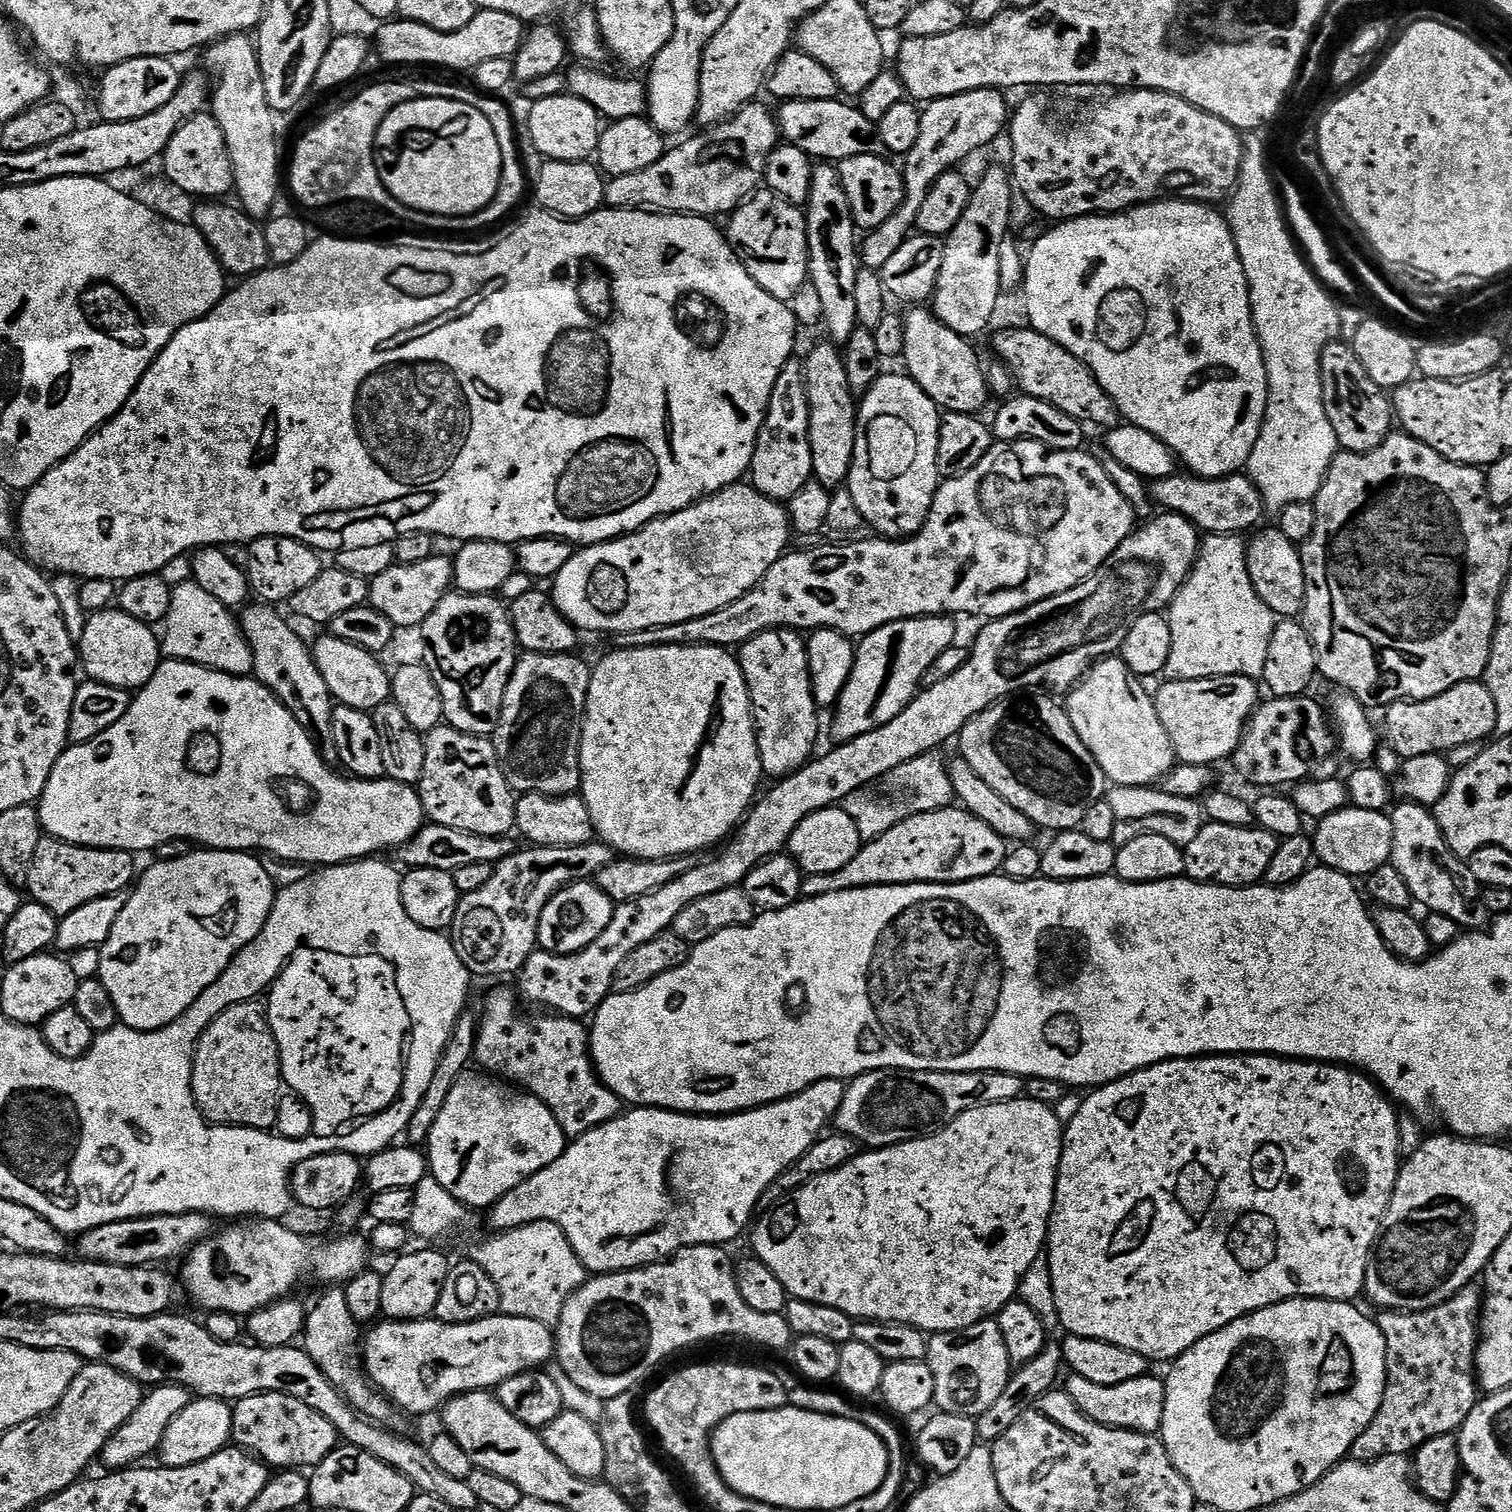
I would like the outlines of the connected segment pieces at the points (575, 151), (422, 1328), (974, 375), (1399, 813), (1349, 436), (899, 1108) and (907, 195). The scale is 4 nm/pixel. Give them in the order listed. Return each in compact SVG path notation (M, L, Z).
M565 94L554 98L542 98L531 105L528 112L528 136L549 160L588 160L595 153L602 131L602 117L582 98Z
M497 1314L494 1316L487 1316L481 1320L475 1320L469 1324L443 1324L442 1321L435 1318L426 1320L390 1320L385 1319L383 1322L377 1323L371 1329L372 1333L367 1333L366 1339L362 1344L362 1361L366 1369L367 1377L371 1383L375 1385L381 1393L384 1394L392 1402L397 1409L405 1408L408 1412L413 1412L416 1416L424 1416L427 1412L443 1409L448 1401L455 1398L455 1396L462 1395L463 1392L483 1392L485 1390L499 1389L502 1382L506 1382L510 1378L514 1378L523 1372L530 1372L533 1370L540 1370L545 1367L544 1363L549 1359L553 1359L556 1350L556 1338L553 1329L549 1325L538 1322L534 1318L518 1318L517 1316L505 1316Z
M916 306L909 312L912 313L902 320L905 336L902 363L908 367L907 375L944 412L961 412L967 416L983 413L990 397L988 377L985 365L980 365L975 350L968 345L971 343L944 325L927 307Z
M1404 800L1398 804L1390 814L1394 826L1394 846L1390 862L1410 887L1413 901L1417 905L1422 904L1429 913L1450 918L1463 929L1485 929L1492 913L1485 906L1483 885L1477 882L1467 861L1450 850L1435 815L1423 805L1412 801Z
M1340 343L1327 344L1320 359L1326 418L1330 418L1337 445L1343 451L1369 452L1382 446L1384 439L1393 431L1394 404L1389 393L1379 388L1370 374L1366 374L1366 366L1358 362L1358 354L1352 349L1351 343Z
M865 1072L843 1089L840 1097L842 1106L838 1106L836 1111L834 1128L839 1135L852 1137L857 1145L865 1149L893 1148L907 1140L919 1140L941 1132L966 1110L1021 1099L1025 1095L1025 1081L1025 1077L1009 1072Z
M979 88L963 92L950 98L931 101L921 111L922 127L918 129L918 142L914 142L914 150L903 157L902 175L904 178L904 201L894 215L882 226L871 229L862 240L862 264L866 268L883 270L886 262L897 253L902 242L913 235L916 228L918 210L922 210L922 202L926 202L926 194L942 178L944 172L961 167L967 156L975 154L979 148L992 144L1000 136L1000 131L1010 124L1010 104L1004 101L1005 93L995 88Z

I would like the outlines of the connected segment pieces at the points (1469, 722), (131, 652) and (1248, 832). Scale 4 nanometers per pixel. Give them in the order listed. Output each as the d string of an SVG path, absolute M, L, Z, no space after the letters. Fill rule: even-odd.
M1480 680L1462 682L1438 698L1400 700L1396 704L1387 705L1386 712L1388 740L1393 750L1404 760L1431 752L1449 754L1455 748L1464 748L1467 744L1479 745L1497 731L1498 706L1494 706L1494 694L1490 694L1487 683Z
M115 607L93 612L87 617L84 633L78 636L78 651L82 672L89 681L111 688L139 690L154 678L156 667L162 663L162 644L151 627Z
M1208 822L1198 836L1183 845L1184 876L1200 884L1221 884L1227 888L1256 886L1267 877L1270 862L1278 854L1281 839L1265 828L1238 826Z

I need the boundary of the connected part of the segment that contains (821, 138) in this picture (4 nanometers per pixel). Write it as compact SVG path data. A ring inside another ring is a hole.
M785 100L779 105L778 123L783 139L820 162L839 162L859 156L884 156L878 124L866 118L855 103L834 100Z

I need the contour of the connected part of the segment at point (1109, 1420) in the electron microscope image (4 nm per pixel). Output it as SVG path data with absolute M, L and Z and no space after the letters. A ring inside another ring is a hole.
M1075 1374L1069 1375L1066 1391L1068 1397L1094 1422L1111 1428L1125 1428L1131 1432L1159 1433L1160 1423L1164 1417L1164 1380L1149 1374L1122 1382L1118 1386L1098 1386Z

